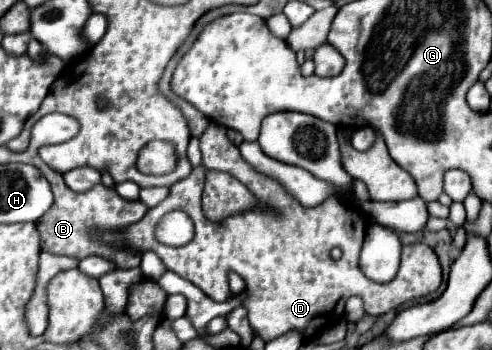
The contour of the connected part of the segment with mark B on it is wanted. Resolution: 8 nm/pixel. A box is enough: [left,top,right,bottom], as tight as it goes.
[37,166,147,268]

